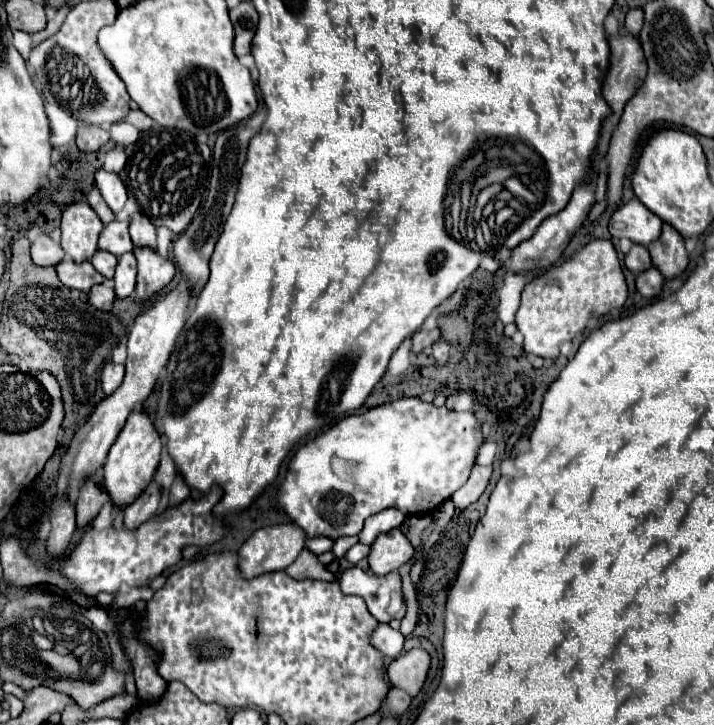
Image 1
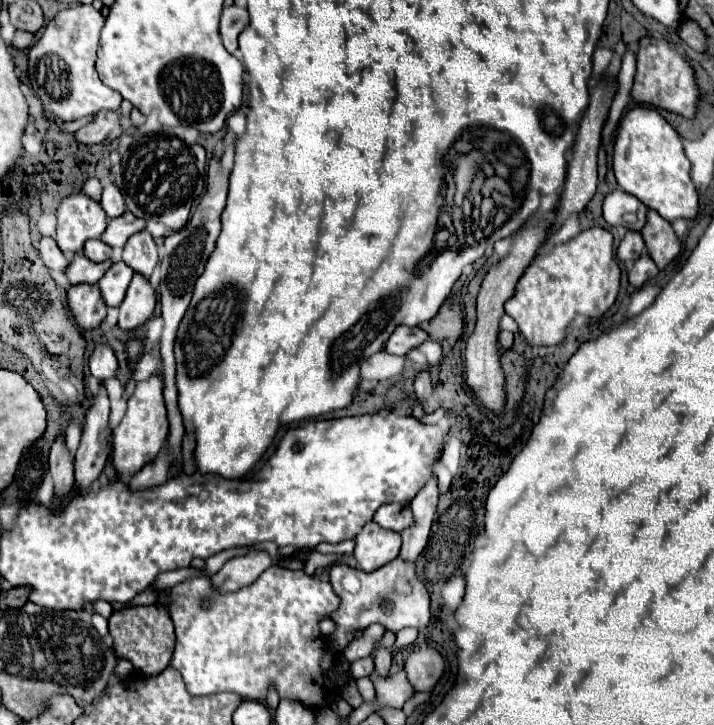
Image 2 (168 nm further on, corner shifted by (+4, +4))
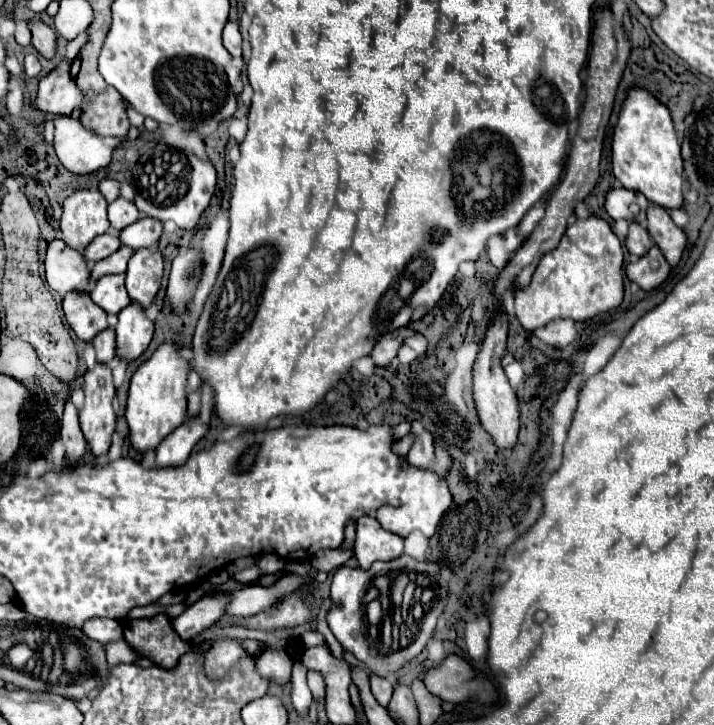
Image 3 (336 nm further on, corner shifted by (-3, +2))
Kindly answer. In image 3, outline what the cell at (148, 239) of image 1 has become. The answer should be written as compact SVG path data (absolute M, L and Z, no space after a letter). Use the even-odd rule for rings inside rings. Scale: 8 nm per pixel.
M139 248L127 266L127 292L129 298L139 302L143 308L147 308L163 278L163 256L159 250L151 252L147 248Z

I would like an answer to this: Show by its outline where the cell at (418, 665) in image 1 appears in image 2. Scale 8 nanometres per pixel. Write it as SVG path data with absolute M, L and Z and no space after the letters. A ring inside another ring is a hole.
M420 646L408 656L404 672L416 692L430 692L444 674L444 658L438 650Z

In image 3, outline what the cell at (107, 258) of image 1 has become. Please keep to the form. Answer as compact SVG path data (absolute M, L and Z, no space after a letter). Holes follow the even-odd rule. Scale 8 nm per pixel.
M103 234L101 238L95 238L95 240L83 250L83 256L85 256L89 262L99 262L99 260L109 258L113 252L117 252L119 246L121 246L121 242L119 242L117 236Z

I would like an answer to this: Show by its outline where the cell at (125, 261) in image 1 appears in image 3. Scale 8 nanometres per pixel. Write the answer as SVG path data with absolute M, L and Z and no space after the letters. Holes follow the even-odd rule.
M113 274L97 280L91 298L109 314L119 314L131 302L125 290L125 274Z

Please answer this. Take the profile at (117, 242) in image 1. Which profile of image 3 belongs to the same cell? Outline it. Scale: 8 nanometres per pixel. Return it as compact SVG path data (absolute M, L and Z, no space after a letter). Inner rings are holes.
M139 218L137 222L129 224L119 232L119 240L123 246L131 246L133 250L149 248L159 240L161 230L163 230L163 224L157 222L155 218Z

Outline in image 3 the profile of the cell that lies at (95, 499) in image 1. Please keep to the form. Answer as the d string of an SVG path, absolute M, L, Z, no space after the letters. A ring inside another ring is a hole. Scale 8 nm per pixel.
M97 364L85 376L85 408L79 414L81 430L89 444L89 450L95 458L103 456L111 448L111 438L115 432L115 386L111 368L105 364Z

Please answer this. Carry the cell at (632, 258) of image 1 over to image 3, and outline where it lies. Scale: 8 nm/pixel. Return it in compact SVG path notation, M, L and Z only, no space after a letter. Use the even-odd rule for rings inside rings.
M631 222L631 224L629 224L629 236L627 236L627 240L625 240L625 246L627 246L629 254L643 256L643 254L653 246L653 242L651 242L647 230L645 230L641 224Z

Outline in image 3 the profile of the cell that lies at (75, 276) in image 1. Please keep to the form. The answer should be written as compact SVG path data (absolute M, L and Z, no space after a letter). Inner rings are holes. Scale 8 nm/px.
M121 246L115 254L111 254L111 258L99 260L97 264L93 264L91 268L91 280L97 282L99 278L107 276L107 274L121 274L127 270L127 262L133 256L133 250L127 246Z

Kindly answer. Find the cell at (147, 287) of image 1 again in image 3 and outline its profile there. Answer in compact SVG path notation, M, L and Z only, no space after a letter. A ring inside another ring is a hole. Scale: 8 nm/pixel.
M131 302L119 312L117 324L117 354L125 360L135 360L145 352L153 338L153 322L147 318L145 308Z

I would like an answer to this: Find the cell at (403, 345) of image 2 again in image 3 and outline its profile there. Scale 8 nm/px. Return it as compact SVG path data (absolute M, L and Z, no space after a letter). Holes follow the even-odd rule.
M401 328L401 330L395 330L393 334L387 334L387 338L383 338L381 342L377 342L377 346L373 348L373 360L377 366L389 366L391 360L397 358L397 352L399 348L403 346L405 338L417 334L415 330L411 328Z

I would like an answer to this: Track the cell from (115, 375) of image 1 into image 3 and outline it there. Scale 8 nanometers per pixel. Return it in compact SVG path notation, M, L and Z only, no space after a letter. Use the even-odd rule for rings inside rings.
M111 328L103 330L93 338L93 348L97 352L97 362L107 364L109 360L115 358L117 354L117 344L115 344L115 332Z

